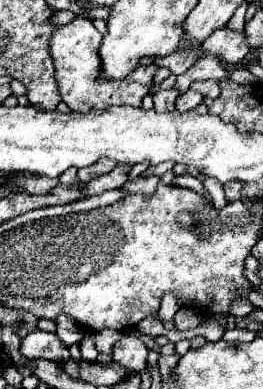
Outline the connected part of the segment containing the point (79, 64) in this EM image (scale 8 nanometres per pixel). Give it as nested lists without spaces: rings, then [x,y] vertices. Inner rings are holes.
[[[76,17],[66,25],[58,25],[52,39],[50,39],[50,55],[54,59],[54,77],[62,95],[62,101],[72,109],[72,111],[90,111],[94,109],[106,109],[112,105],[132,105],[140,107],[142,97],[150,93],[152,89],[152,77],[158,71],[158,65],[140,65],[134,73],[130,73],[124,81],[106,81],[100,79],[100,57],[98,57],[98,47],[100,47],[102,35],[100,31],[92,25],[90,19],[86,17]]]

